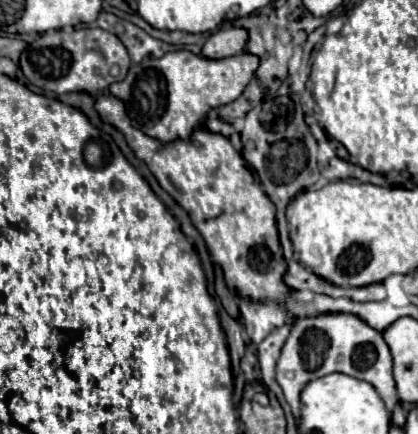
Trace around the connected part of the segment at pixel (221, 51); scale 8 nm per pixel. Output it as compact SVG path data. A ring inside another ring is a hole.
M220 29L208 37L208 41L202 47L202 57L206 59L224 59L224 57L234 57L242 53L246 47L248 33L244 29Z

